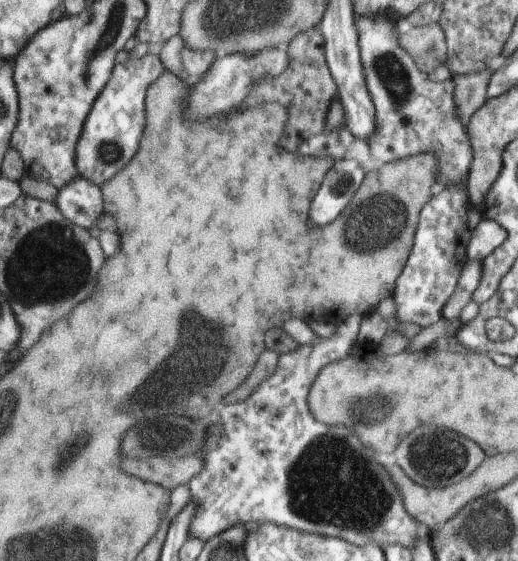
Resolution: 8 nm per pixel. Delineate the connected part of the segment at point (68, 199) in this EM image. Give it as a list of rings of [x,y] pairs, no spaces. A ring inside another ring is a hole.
[[[85,174],[76,177],[70,185],[59,189],[57,204],[62,208],[66,217],[70,218],[75,225],[86,229],[98,225],[100,217],[107,209],[103,188]]]

